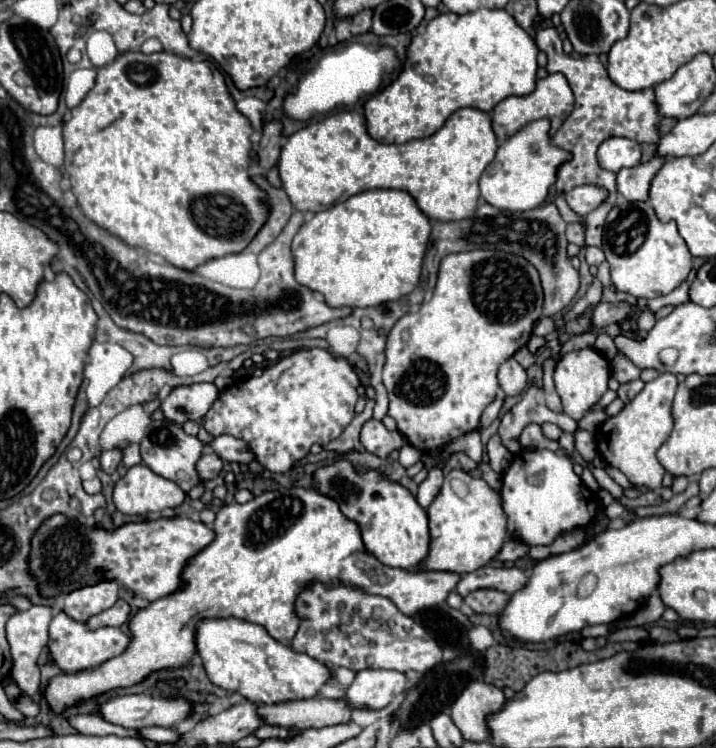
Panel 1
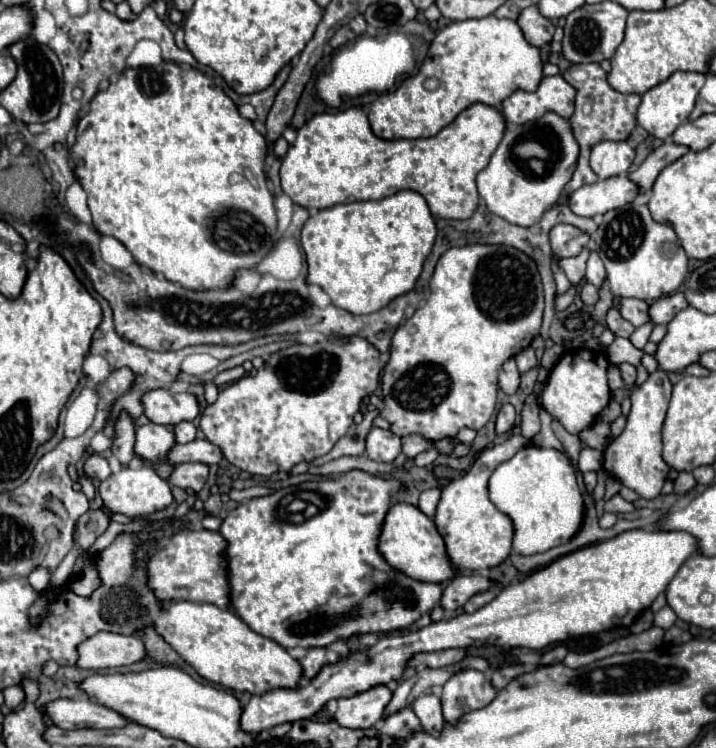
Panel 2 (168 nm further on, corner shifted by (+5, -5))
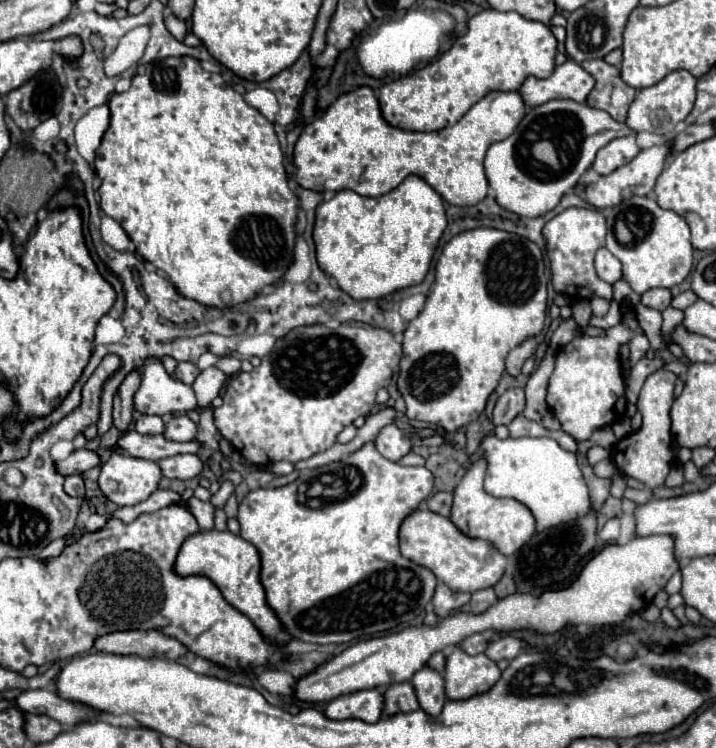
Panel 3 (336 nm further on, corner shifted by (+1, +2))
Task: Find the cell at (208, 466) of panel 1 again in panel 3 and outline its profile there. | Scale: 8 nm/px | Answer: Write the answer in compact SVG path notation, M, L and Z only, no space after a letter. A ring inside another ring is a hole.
M175 455L169 459L161 459L159 467L167 479L189 481L203 471L203 461L197 455Z

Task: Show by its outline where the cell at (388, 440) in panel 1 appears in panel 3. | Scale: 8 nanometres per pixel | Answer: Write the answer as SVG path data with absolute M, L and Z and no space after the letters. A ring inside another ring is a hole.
M385 425L375 439L375 447L385 459L399 461L411 451L411 439L397 425Z

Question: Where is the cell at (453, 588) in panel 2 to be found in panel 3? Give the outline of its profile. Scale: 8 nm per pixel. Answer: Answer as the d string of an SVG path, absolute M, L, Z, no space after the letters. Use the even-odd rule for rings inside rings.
M439 583L433 595L433 607L435 607L435 613L443 619L451 611L469 603L469 599L471 599L471 593L457 593L457 591L451 591L445 583Z

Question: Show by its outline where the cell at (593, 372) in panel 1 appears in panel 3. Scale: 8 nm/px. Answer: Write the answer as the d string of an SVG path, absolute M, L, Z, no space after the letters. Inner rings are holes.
M619 323L617 327L607 329L603 337L587 337L581 333L559 351L555 371L547 387L547 405L561 421L563 431L573 439L583 441L595 429L611 425L623 417L627 399L619 363L619 345L627 343L631 337L633 331Z

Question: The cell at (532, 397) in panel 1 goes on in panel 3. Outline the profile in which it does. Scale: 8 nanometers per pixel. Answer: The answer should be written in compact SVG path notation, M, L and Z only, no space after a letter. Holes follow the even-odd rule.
M507 389L495 405L493 411L493 423L495 425L509 425L525 407L525 395L523 389Z

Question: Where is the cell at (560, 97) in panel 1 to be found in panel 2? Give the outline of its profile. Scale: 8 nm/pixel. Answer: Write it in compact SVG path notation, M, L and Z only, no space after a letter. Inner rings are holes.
M545 76L535 92L517 90L503 102L507 124L525 124L541 118L545 112L557 112L571 118L575 108L575 88L561 76Z

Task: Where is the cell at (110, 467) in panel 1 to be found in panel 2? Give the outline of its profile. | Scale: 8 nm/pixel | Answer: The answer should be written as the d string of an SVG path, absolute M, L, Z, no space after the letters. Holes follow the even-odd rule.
M91 454L91 456L85 460L83 472L85 472L85 476L89 476L89 478L99 478L99 480L105 480L105 478L111 476L111 468L109 468L107 460L105 460L103 456L99 456L99 454Z

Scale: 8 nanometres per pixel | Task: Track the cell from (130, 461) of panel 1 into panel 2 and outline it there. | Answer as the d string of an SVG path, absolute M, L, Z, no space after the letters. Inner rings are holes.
M121 412L117 422L115 422L115 436L113 436L113 454L119 458L121 464L129 464L135 456L133 452L133 444L135 444L135 426L133 420L129 418L129 414Z

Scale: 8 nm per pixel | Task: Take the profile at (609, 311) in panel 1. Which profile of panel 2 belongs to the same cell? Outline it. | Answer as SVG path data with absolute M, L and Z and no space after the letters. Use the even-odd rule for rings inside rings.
M623 298L619 312L633 326L643 326L643 324L651 322L651 318L649 318L649 302L639 300L639 298Z

